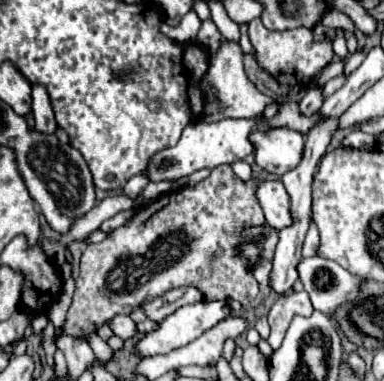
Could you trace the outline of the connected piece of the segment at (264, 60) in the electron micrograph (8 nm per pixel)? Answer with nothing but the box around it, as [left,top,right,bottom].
[248,19,333,87]

